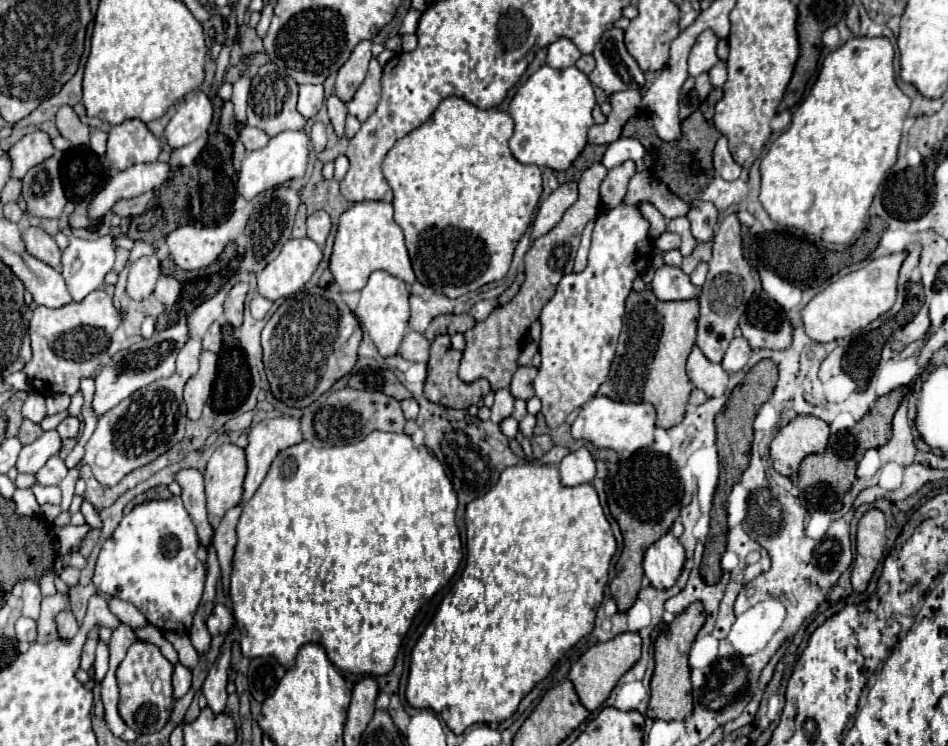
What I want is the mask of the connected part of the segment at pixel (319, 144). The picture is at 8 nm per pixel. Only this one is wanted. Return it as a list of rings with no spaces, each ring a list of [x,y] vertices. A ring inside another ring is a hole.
[[[316,122],[312,126],[312,144],[316,148],[316,152],[324,152],[326,148],[326,128],[322,122]]]

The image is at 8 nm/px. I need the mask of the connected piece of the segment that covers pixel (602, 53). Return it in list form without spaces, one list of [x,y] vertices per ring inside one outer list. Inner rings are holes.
[[[612,28],[602,34],[594,50],[596,68],[588,76],[592,84],[602,88],[608,96],[620,90],[642,88],[644,72],[624,46],[624,30]]]

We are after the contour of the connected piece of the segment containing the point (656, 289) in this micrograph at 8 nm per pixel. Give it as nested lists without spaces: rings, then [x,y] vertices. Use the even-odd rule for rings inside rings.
[[[660,266],[652,280],[652,292],[658,300],[688,300],[698,298],[698,288],[690,282],[690,278],[676,266]]]

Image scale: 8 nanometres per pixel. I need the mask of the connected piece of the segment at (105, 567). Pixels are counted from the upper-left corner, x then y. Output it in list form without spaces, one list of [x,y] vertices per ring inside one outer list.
[[[182,498],[150,500],[134,506],[100,550],[94,584],[100,592],[134,604],[162,632],[186,634],[202,600],[204,564],[196,558],[200,542]]]

